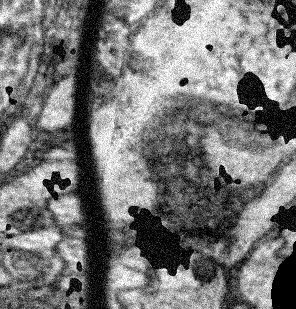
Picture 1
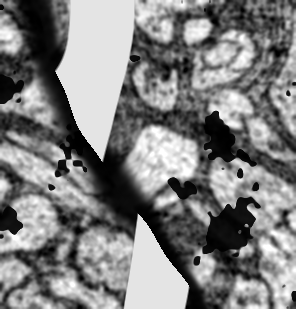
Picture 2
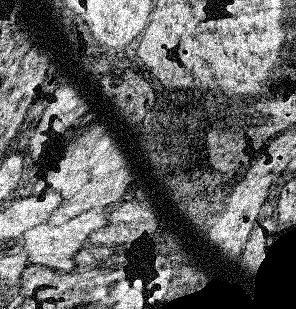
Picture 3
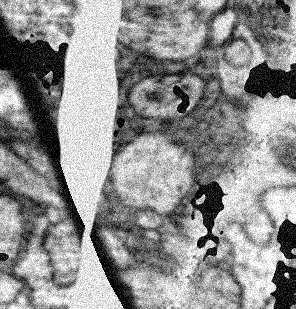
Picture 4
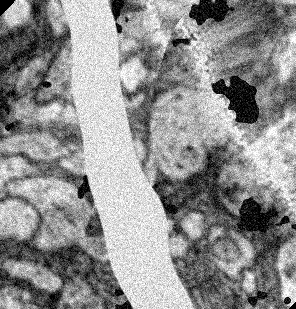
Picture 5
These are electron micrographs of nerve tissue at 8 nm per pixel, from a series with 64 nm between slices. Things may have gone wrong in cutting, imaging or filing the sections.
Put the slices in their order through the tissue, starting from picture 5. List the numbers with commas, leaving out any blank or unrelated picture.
5, 1, 3, 4, 2

